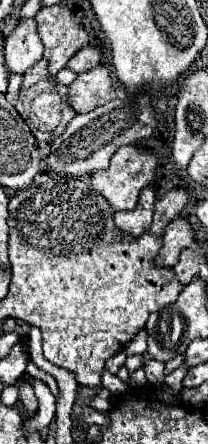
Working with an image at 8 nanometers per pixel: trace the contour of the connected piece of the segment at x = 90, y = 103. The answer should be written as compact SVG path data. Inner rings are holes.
M98 65L76 77L70 87L70 105L76 113L88 113L96 107L116 99L114 83L110 71L104 65Z

